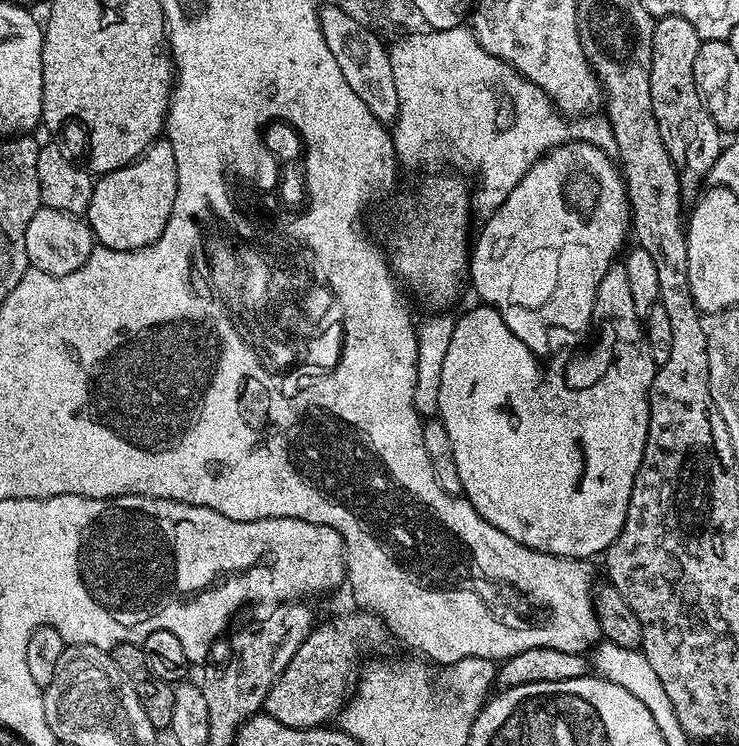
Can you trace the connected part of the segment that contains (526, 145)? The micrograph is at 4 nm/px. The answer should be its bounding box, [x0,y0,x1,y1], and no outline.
[388,26,610,218]

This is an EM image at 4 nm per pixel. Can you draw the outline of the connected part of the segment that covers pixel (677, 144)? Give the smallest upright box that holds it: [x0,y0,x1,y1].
[650,16,722,202]

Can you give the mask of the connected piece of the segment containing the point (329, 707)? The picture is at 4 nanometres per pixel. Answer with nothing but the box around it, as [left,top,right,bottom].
[263,610,390,728]

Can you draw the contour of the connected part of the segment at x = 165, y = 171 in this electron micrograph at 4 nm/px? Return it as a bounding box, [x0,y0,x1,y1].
[86,138,178,252]

